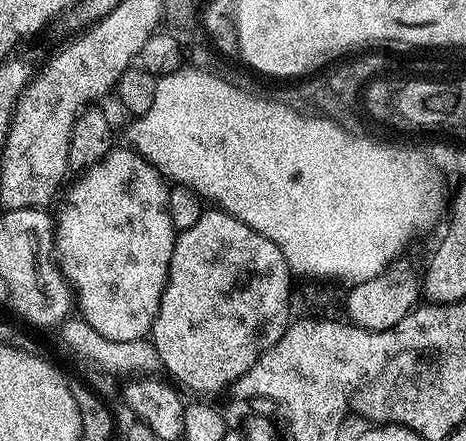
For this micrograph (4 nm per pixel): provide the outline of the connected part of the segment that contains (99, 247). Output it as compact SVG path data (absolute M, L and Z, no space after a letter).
M114 147L100 161L90 165L80 173L81 176L73 185L68 185L64 193L65 205L61 208L61 213L55 216L55 259L60 267L61 275L69 281L72 295L75 297L75 304L81 307L80 315L99 332L104 338L113 339L115 342L131 342L132 339L146 339L152 333L153 323L159 310L161 295L165 289L165 283L169 277L169 267L171 266L171 254L173 253L173 241L175 239L175 229L171 222L169 213L169 188L166 177L162 176L152 164L132 147Z

